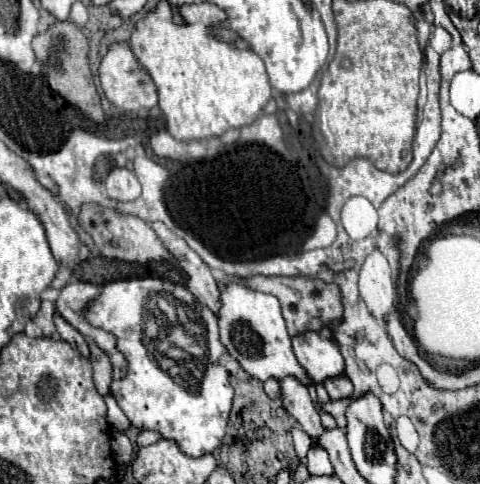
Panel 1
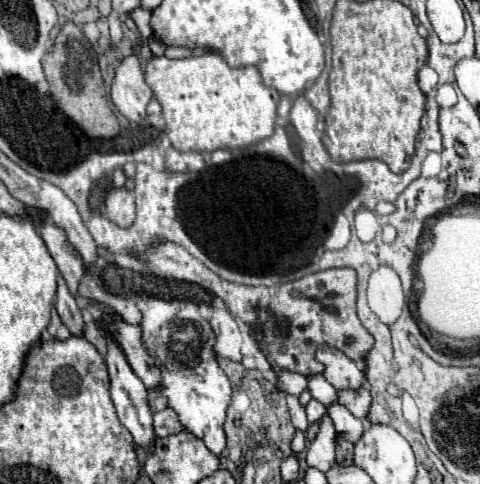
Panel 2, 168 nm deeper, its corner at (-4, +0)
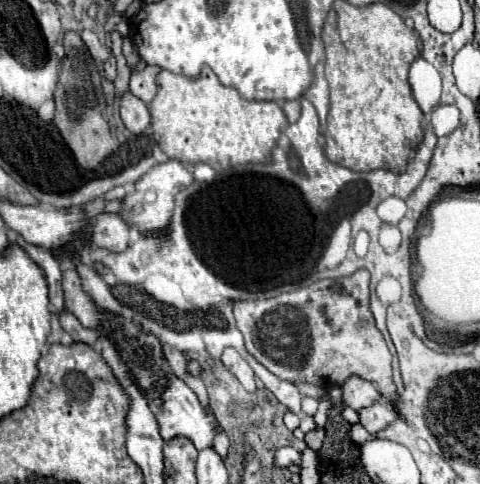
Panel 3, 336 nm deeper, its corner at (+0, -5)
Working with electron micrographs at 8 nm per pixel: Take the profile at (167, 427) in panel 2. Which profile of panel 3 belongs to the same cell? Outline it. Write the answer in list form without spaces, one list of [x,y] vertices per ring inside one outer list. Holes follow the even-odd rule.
[[[167,374],[167,380],[169,380],[169,386],[161,396],[163,406],[159,410],[155,410],[155,418],[159,422],[159,432],[161,432],[163,440],[169,440],[169,438],[175,438],[175,436],[185,436],[195,444],[197,450],[211,448],[213,438],[217,436],[217,426],[219,426],[217,418],[213,416],[211,410],[205,410],[199,404],[195,392],[183,380],[179,380],[175,374]]]

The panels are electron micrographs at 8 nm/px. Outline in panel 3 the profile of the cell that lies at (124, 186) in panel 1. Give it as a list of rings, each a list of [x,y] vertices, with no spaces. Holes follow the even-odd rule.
[[[101,214],[95,220],[91,242],[111,252],[125,250],[129,246],[129,226],[119,214]]]

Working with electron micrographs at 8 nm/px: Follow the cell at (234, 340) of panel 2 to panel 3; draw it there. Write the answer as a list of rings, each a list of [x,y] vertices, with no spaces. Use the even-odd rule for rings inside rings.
[[[227,348],[221,356],[221,362],[225,364],[225,368],[229,372],[233,372],[237,376],[237,380],[241,382],[241,386],[247,390],[247,392],[255,392],[257,386],[255,386],[255,372],[251,370],[251,366],[239,356],[239,352]]]

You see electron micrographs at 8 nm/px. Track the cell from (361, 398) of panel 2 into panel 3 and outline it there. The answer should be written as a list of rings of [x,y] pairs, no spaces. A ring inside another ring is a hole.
[[[381,400],[381,402],[377,402],[377,404],[369,406],[369,408],[359,410],[359,416],[361,416],[361,426],[365,430],[369,430],[371,434],[377,434],[379,430],[383,430],[383,428],[387,428],[389,424],[395,422],[397,412],[395,412],[391,402]]]

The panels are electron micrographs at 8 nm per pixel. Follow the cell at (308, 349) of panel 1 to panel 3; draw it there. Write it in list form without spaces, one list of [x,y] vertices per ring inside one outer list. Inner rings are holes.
[[[351,376],[347,382],[341,384],[341,388],[343,388],[343,402],[347,406],[351,406],[353,410],[367,408],[367,406],[379,402],[379,398],[381,398],[379,390],[371,382],[367,382],[359,376]]]

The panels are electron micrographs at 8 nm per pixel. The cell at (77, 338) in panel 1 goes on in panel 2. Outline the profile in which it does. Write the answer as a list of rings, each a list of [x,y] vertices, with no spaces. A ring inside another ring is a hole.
[[[61,277],[57,281],[57,285],[59,285],[59,289],[57,289],[57,297],[55,297],[55,309],[57,309],[63,325],[71,331],[71,335],[83,337],[85,321],[81,315],[81,309],[79,309],[75,297],[69,293],[69,289]]]

